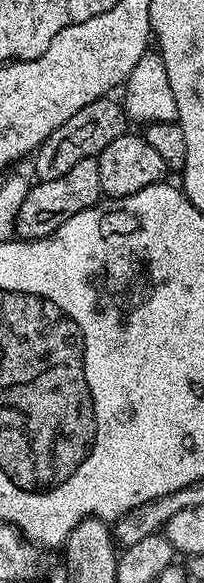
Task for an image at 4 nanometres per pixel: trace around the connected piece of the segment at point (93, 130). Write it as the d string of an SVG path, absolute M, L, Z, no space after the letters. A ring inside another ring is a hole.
M104 97L85 105L85 109L73 113L73 117L65 121L65 125L53 129L53 133L49 133L46 141L34 151L34 178L38 181L54 181L56 177L65 177L65 173L69 173L69 169L73 169L77 161L98 157L105 145L110 145L117 141L117 137L128 134L127 125L129 126L129 118L124 104L118 98L115 100L115 97Z

